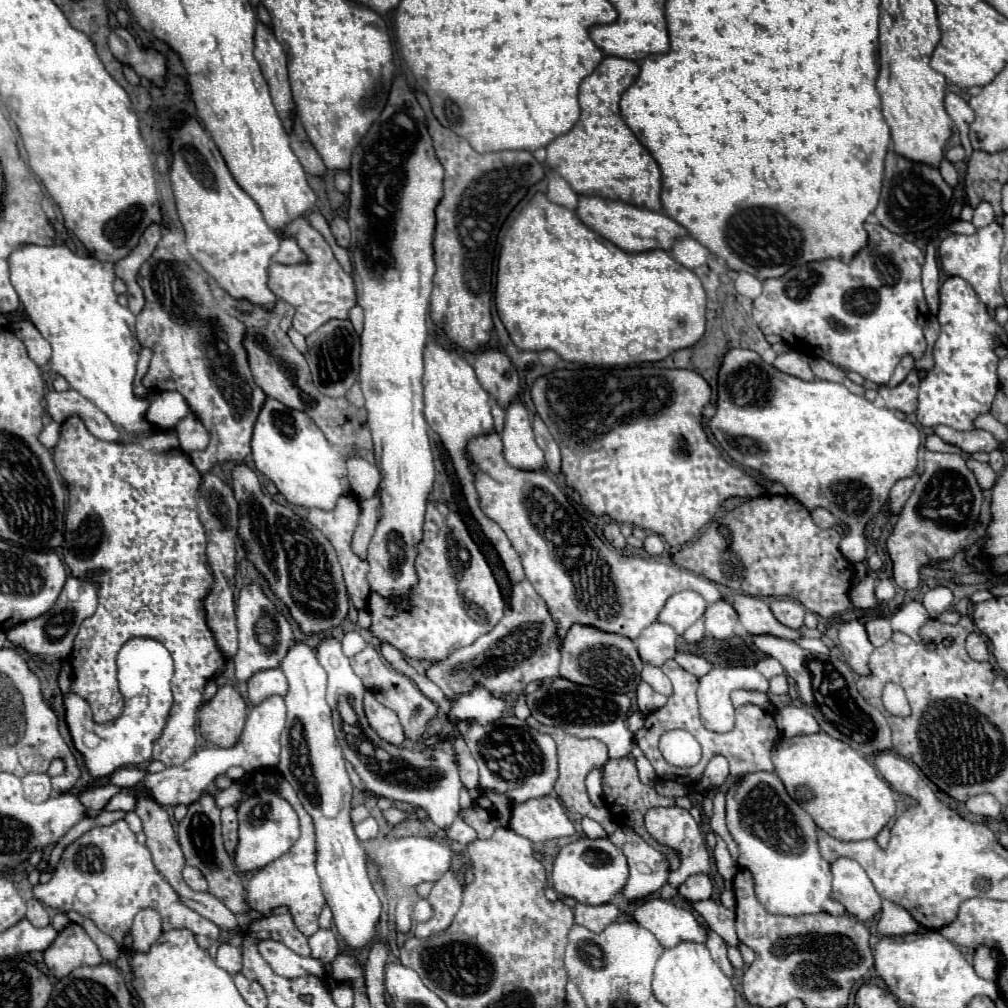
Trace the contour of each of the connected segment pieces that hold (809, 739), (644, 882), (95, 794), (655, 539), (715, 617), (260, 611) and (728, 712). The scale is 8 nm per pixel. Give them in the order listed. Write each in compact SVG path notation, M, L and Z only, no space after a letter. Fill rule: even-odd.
M825 732L811 736L783 738L773 750L773 766L789 796L815 820L815 824L837 840L875 838L883 826L891 827L908 806L918 806L915 798L892 790L875 766L875 756L863 756L849 744Z
M617 828L609 840L623 850L629 862L629 880L621 890L629 902L655 894L667 882L669 864L665 856L637 836L633 828Z
M103 786L103 788L95 788L91 792L81 792L79 798L81 802L85 802L85 806L89 806L89 816L97 816L101 812L101 806L105 806L105 802L117 794L117 786Z
M649 534L649 536L643 540L643 550L645 550L647 554L651 554L651 556L659 556L659 554L665 550L661 536Z
M719 600L707 606L705 614L703 614L703 622L705 622L705 632L717 640L725 640L733 634L735 624L737 624L737 612L733 610L733 606L729 606L729 602Z
M247 584L237 600L237 630L239 630L239 650L233 656L237 682L247 682L255 672L279 668L287 650L293 646L293 630L289 620L275 610L273 602L267 600L257 584Z
M751 666L713 668L705 676L701 676L699 678L699 688L697 688L697 700L699 700L701 722L707 730L711 730L711 732L729 732L733 728L733 722L735 722L735 708L733 708L733 702L731 702L731 692L733 690L757 690L757 692L767 694L769 680Z

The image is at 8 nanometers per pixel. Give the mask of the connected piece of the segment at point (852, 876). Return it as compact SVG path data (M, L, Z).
M839 858L831 866L833 892L831 898L841 902L849 914L861 922L873 920L881 912L881 898L873 888L867 872L851 858Z

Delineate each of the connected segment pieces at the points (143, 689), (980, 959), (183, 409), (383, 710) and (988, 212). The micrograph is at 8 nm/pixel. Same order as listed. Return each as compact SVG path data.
M131 638L123 644L117 656L119 689L125 698L125 710L121 718L107 722L107 726L97 724L89 710L89 704L71 692L71 666L65 664L57 676L59 690L65 698L67 724L75 742L75 748L85 756L85 764L93 776L109 776L119 768L141 764L151 758L153 742L161 736L165 718L169 716L173 696L171 696L171 676L173 658L169 650L153 638Z
M981 946L975 950L975 972L985 978L985 980L995 980L997 978L997 962L991 958L989 948Z
M157 392L149 406L149 422L157 422L157 426L173 426L175 428L175 424L181 418L185 418L185 414L189 414L189 406L179 392Z
M365 692L365 714L367 714L367 720L369 720L371 728L385 742L395 744L395 746L403 744L405 734L403 734L403 728L401 728L401 722L397 718L397 714L391 708L377 702L371 692Z
M979 202L979 206L973 212L973 220L971 220L973 226L975 228L983 228L983 226L987 226L993 220L995 220L995 214L993 214L991 204L989 202Z

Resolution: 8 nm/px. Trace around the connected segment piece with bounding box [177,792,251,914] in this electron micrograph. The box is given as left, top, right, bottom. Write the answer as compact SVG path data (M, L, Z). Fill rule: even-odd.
M203 792L199 796L199 800L195 800L193 804L187 806L187 816L179 822L179 828L177 828L179 844L181 844L183 854L185 854L185 864L199 868L201 874L205 876L205 880L209 882L209 894L219 898L231 912L245 914L251 908L249 908L249 904L245 900L243 880L235 872L235 864L233 864L231 856L223 848L219 814L221 814L221 808L217 808L215 796L209 794L209 792Z

